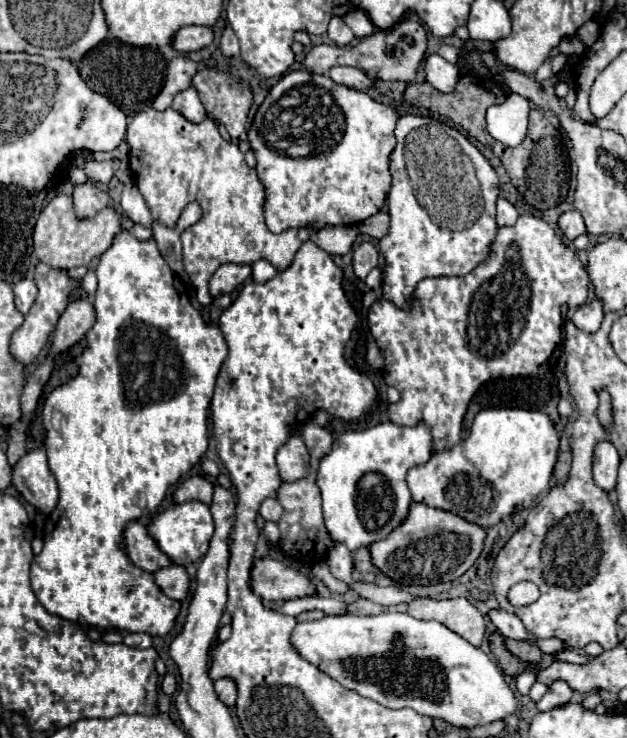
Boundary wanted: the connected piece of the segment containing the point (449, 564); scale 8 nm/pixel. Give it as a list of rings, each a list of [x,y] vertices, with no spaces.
[[[412,504],[406,520],[386,540],[370,544],[368,550],[372,564],[382,576],[392,578],[400,586],[428,586],[460,578],[478,560],[484,536],[484,528],[476,528],[476,524],[460,520],[460,516],[428,508],[426,504]]]

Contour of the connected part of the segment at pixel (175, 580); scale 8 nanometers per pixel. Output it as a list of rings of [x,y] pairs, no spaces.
[[[172,564],[172,566],[156,570],[154,572],[154,580],[156,580],[156,586],[168,598],[174,598],[174,600],[182,600],[186,596],[186,592],[188,592],[188,584],[190,584],[186,568],[178,566],[178,564]]]

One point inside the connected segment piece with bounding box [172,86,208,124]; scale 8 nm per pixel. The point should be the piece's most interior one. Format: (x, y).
(187, 102)

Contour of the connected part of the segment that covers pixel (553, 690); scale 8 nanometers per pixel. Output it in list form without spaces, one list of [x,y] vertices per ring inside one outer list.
[[[556,680],[554,684],[548,686],[548,692],[546,692],[538,702],[536,702],[536,706],[538,706],[540,712],[552,710],[554,706],[560,706],[560,704],[570,702],[572,692],[574,692],[574,690],[572,690],[564,680]]]

